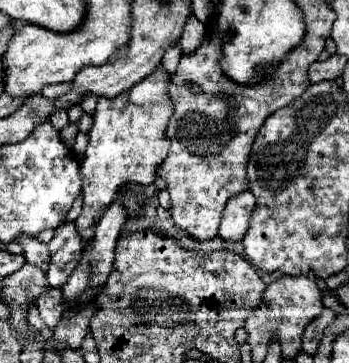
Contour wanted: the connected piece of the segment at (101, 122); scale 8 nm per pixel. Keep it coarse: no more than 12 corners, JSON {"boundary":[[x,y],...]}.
{"boundary":[[159,66],[99,98],[81,164],[77,230],[169,152],[171,76]]}

